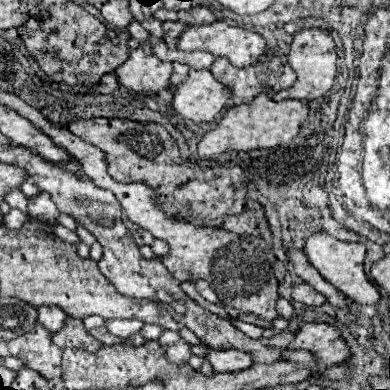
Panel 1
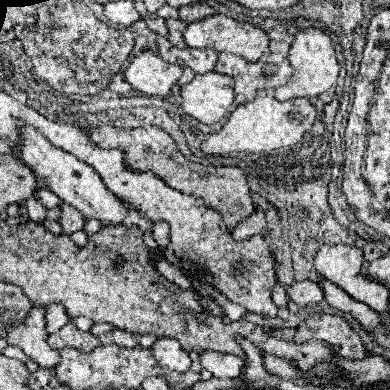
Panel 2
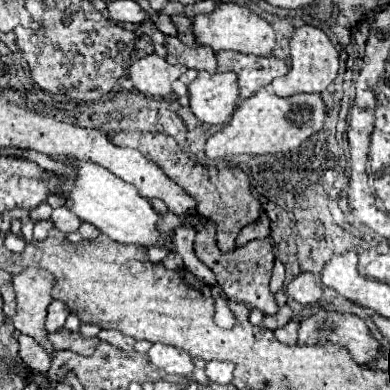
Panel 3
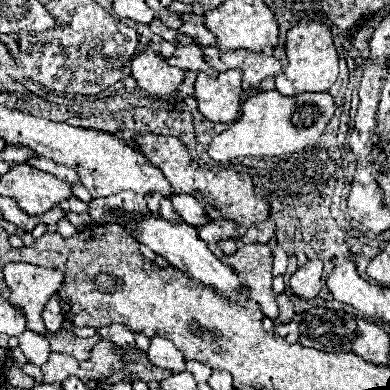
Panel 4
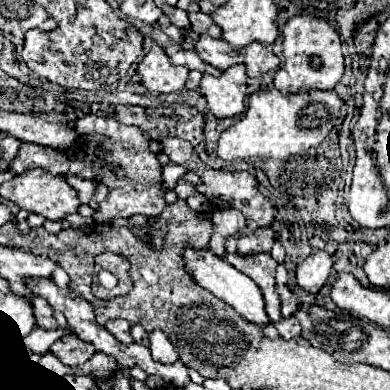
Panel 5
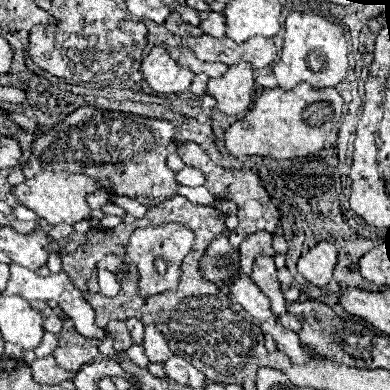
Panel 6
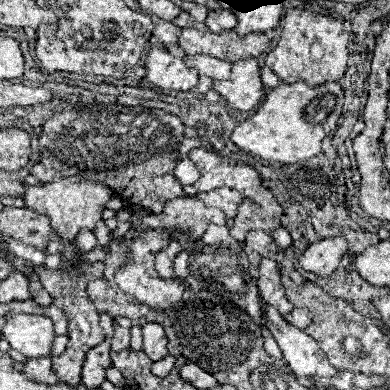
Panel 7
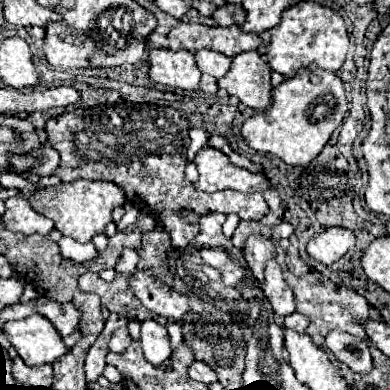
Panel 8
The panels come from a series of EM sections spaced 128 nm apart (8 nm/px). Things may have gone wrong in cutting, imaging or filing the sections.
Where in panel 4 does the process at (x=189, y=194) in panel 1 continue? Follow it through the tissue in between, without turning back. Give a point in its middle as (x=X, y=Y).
(x=228, y=195)

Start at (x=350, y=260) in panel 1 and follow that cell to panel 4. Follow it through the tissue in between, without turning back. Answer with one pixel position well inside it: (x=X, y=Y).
(x=374, y=301)

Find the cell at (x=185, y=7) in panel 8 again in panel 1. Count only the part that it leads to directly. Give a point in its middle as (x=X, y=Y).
(x=116, y=13)

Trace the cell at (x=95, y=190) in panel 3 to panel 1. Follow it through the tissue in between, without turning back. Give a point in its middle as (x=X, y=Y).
(x=19, y=131)

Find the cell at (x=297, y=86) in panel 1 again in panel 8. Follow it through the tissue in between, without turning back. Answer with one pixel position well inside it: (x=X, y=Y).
(x=310, y=34)

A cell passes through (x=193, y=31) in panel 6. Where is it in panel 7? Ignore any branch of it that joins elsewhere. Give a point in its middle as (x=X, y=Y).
(x=184, y=20)

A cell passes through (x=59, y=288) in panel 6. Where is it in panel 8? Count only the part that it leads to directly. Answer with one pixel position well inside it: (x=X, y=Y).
(x=7, y=291)

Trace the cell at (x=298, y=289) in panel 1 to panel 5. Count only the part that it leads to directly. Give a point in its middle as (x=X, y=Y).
(x=312, y=275)

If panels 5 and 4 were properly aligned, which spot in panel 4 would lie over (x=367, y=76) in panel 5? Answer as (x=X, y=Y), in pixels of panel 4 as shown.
(x=367, y=76)

